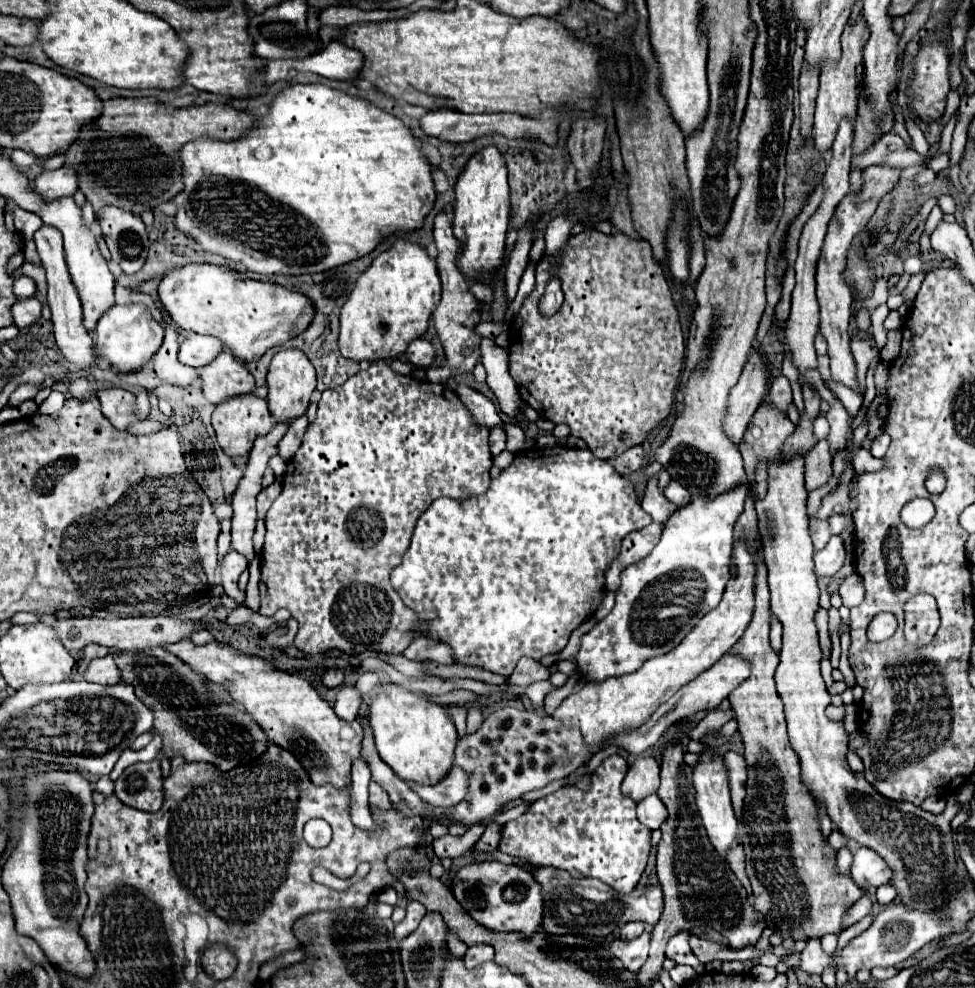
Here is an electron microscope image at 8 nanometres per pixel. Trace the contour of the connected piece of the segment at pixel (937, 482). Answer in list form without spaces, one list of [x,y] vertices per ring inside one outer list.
[[[930,469],[928,471],[928,477],[926,477],[926,487],[932,493],[942,493],[942,489],[946,487],[944,473],[940,473],[940,469]]]

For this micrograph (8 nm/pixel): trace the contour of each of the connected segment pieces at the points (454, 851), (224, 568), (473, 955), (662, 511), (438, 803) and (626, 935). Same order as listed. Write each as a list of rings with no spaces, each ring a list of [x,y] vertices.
[[[484,824],[472,825],[472,829],[466,829],[466,833],[460,837],[444,835],[440,839],[434,839],[434,853],[438,855],[438,859],[462,857],[480,839],[482,831],[484,831]]]
[[[230,549],[230,551],[220,559],[220,577],[222,577],[224,593],[226,593],[228,597],[236,599],[238,603],[242,603],[244,597],[246,597],[246,595],[236,587],[238,577],[240,577],[240,573],[246,569],[246,565],[248,565],[248,561],[246,561],[240,553],[236,553],[234,549]]]
[[[474,945],[474,947],[468,947],[466,955],[464,955],[464,963],[468,969],[474,969],[476,965],[480,963],[486,963],[486,961],[492,961],[494,959],[494,949],[490,945]]]
[[[654,475],[654,477],[650,479],[650,485],[648,485],[646,495],[644,495],[644,499],[642,499],[642,509],[644,509],[654,521],[662,523],[662,521],[666,521],[666,519],[676,511],[676,507],[674,507],[672,503],[668,503],[668,499],[658,491],[656,481],[658,481],[658,477]]]
[[[452,767],[450,773],[440,779],[436,785],[420,785],[420,783],[408,783],[410,789],[426,803],[434,807],[448,807],[456,805],[458,801],[464,799],[466,787],[468,787],[468,777],[460,767]]]
[[[626,923],[626,925],[622,927],[622,931],[620,931],[620,939],[622,939],[622,941],[630,941],[630,939],[638,937],[644,929],[648,929],[644,923]]]

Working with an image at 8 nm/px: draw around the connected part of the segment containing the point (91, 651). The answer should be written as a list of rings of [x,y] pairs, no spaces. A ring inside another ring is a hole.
[[[89,644],[83,649],[84,657],[83,659],[78,663],[78,672],[82,676],[84,675],[85,669],[87,665],[90,663],[91,660],[99,657],[99,656],[105,656],[109,654],[110,650],[107,647],[100,646],[98,644]]]

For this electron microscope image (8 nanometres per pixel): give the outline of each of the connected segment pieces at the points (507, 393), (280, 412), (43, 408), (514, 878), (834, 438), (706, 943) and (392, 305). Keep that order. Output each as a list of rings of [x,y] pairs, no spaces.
[[[482,339],[480,343],[482,351],[482,363],[486,367],[486,383],[494,391],[494,395],[500,401],[500,409],[506,415],[516,415],[520,411],[518,407],[518,387],[516,381],[508,373],[508,355],[502,347],[498,347],[492,339]]]
[[[298,349],[278,351],[268,367],[268,407],[276,421],[292,421],[306,413],[310,395],[316,389],[316,371],[304,353]]]
[[[51,393],[48,398],[38,407],[38,413],[42,415],[51,415],[62,408],[65,400],[66,399],[62,393]]]
[[[482,861],[462,867],[452,885],[456,901],[466,909],[466,913],[480,925],[492,931],[516,931],[530,937],[542,927],[544,919],[544,895],[532,873],[516,867],[504,865],[500,861]]]
[[[834,397],[834,403],[830,405],[830,409],[826,413],[826,419],[830,423],[830,435],[826,437],[826,441],[830,445],[830,455],[834,457],[836,453],[846,449],[848,435],[852,433],[852,415],[838,401],[838,397]]]
[[[691,935],[690,944],[692,952],[702,963],[708,963],[712,959],[726,961],[726,957],[728,957],[728,947],[720,945],[718,942]]]
[[[396,239],[394,245],[382,251],[366,271],[356,279],[354,289],[348,295],[348,301],[340,309],[340,337],[338,347],[340,353],[354,361],[376,361],[376,359],[396,359],[406,351],[406,345],[428,329],[428,319],[440,301],[440,277],[436,269],[436,261],[426,253],[426,249],[408,239]]]

